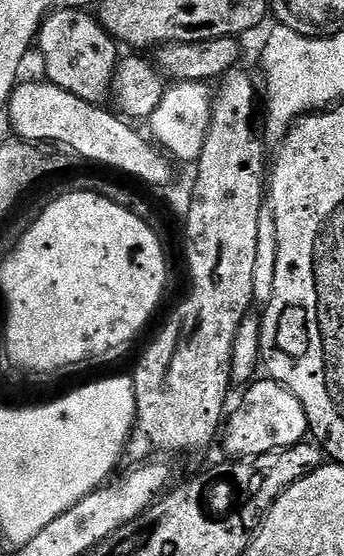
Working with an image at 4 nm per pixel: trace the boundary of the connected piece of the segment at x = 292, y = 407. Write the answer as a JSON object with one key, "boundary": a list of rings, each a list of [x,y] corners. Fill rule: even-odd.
{"boundary":[[[272,379],[254,380],[249,389],[241,397],[241,406],[228,414],[223,425],[223,441],[225,437],[225,453],[229,459],[248,459],[273,453],[276,449],[286,449],[292,445],[302,444],[309,433],[309,420],[303,411],[303,403],[295,399],[295,395],[287,387]]]}

